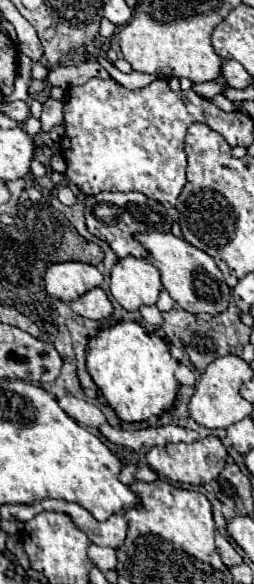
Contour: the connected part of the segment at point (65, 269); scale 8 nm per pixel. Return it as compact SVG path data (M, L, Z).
M59 262L45 274L47 292L61 302L73 302L101 284L103 274L95 266L83 262Z

